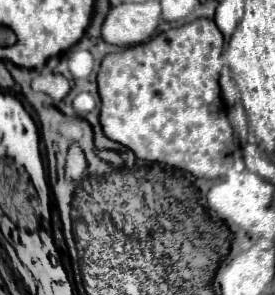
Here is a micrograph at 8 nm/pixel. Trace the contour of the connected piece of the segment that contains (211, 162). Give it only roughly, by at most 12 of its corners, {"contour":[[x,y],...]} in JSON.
{"contour":[[201,18],[107,54],[105,136],[221,178],[223,36]]}

